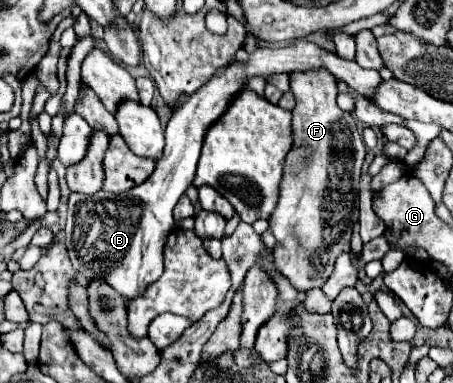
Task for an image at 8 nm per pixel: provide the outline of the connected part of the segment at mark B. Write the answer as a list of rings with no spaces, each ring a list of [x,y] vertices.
[[[259,46],[245,62],[233,62],[223,74],[213,76],[195,94],[191,94],[185,104],[173,110],[173,116],[165,128],[167,144],[163,158],[157,162],[155,172],[141,186],[119,194],[105,190],[91,196],[71,192],[65,246],[77,274],[83,276],[87,282],[109,282],[109,286],[113,286],[113,290],[117,290],[117,294],[125,298],[125,306],[129,306],[131,300],[141,296],[149,284],[157,282],[157,278],[161,278],[163,274],[163,246],[167,234],[175,228],[173,208],[195,178],[197,160],[209,126],[217,122],[221,114],[225,114],[225,110],[229,108],[231,100],[247,88],[249,78],[269,78],[271,74],[293,72],[301,70],[303,66],[305,54],[293,46]]]

